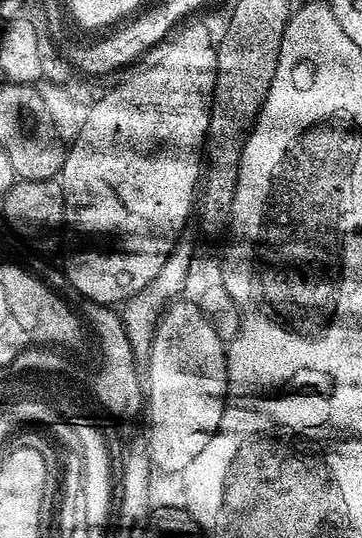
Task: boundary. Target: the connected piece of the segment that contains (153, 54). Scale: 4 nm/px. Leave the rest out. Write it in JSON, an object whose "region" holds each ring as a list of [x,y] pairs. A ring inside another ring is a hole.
{"region":[[[183,24],[170,33],[165,40],[159,42],[148,50],[142,57],[129,66],[121,74],[118,85],[114,85],[98,102],[91,104],[87,111],[87,119],[80,133],[69,142],[66,162],[62,164],[60,184],[64,190],[64,205],[68,210],[68,221],[74,224],[78,233],[86,237],[94,237],[98,245],[106,244],[110,249],[74,249],[70,258],[64,264],[64,272],[69,284],[74,284],[78,293],[83,293],[86,301],[99,301],[102,305],[117,306],[125,303],[132,295],[141,291],[156,277],[160,267],[164,267],[166,256],[174,250],[183,236],[182,228],[186,220],[192,217],[196,209],[196,194],[200,189],[200,178],[204,173],[204,146],[206,143],[206,132],[210,122],[210,100],[214,97],[214,84],[218,78],[218,51],[216,41],[210,38],[210,33],[202,25]]]}

